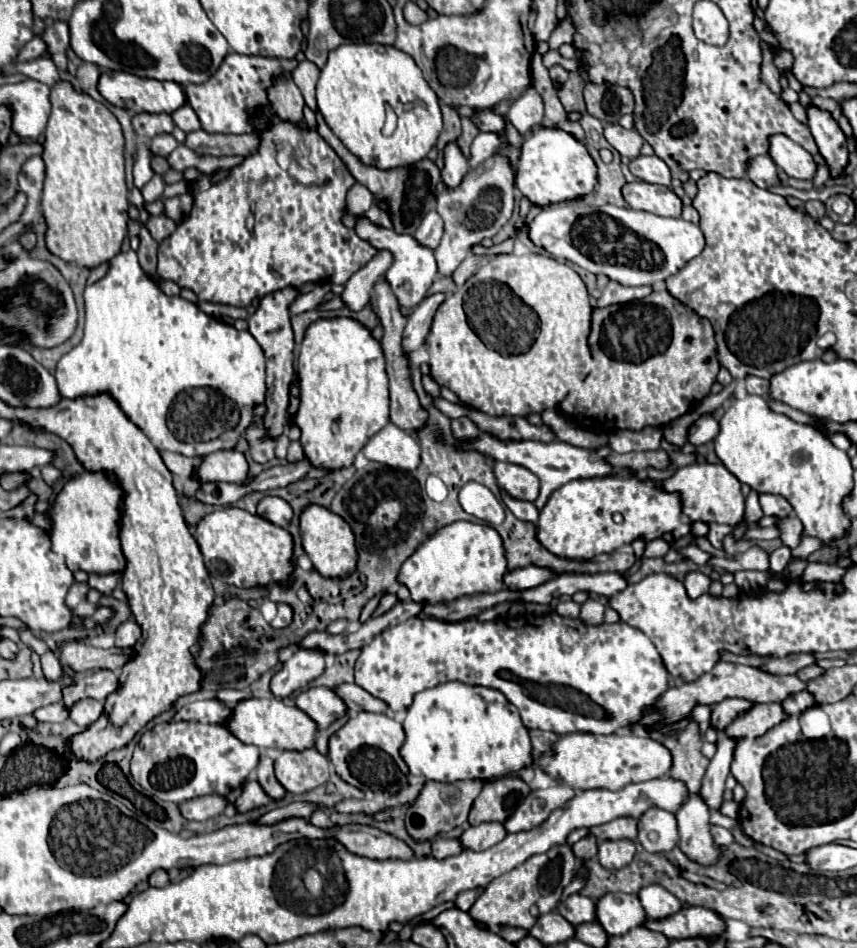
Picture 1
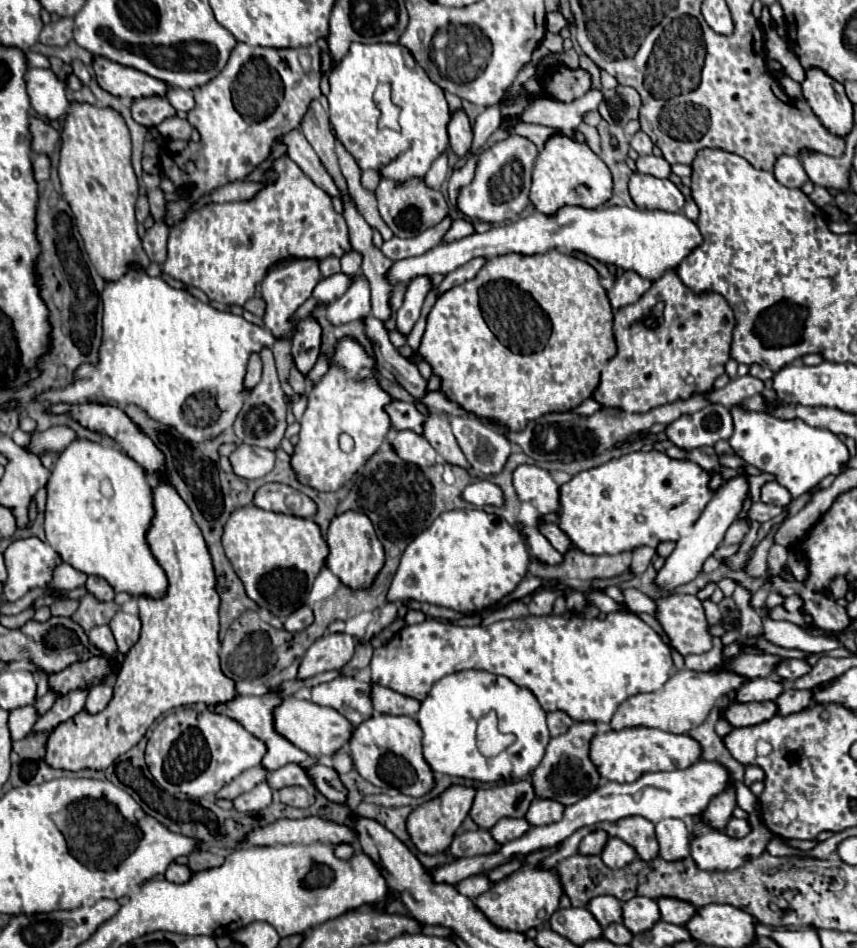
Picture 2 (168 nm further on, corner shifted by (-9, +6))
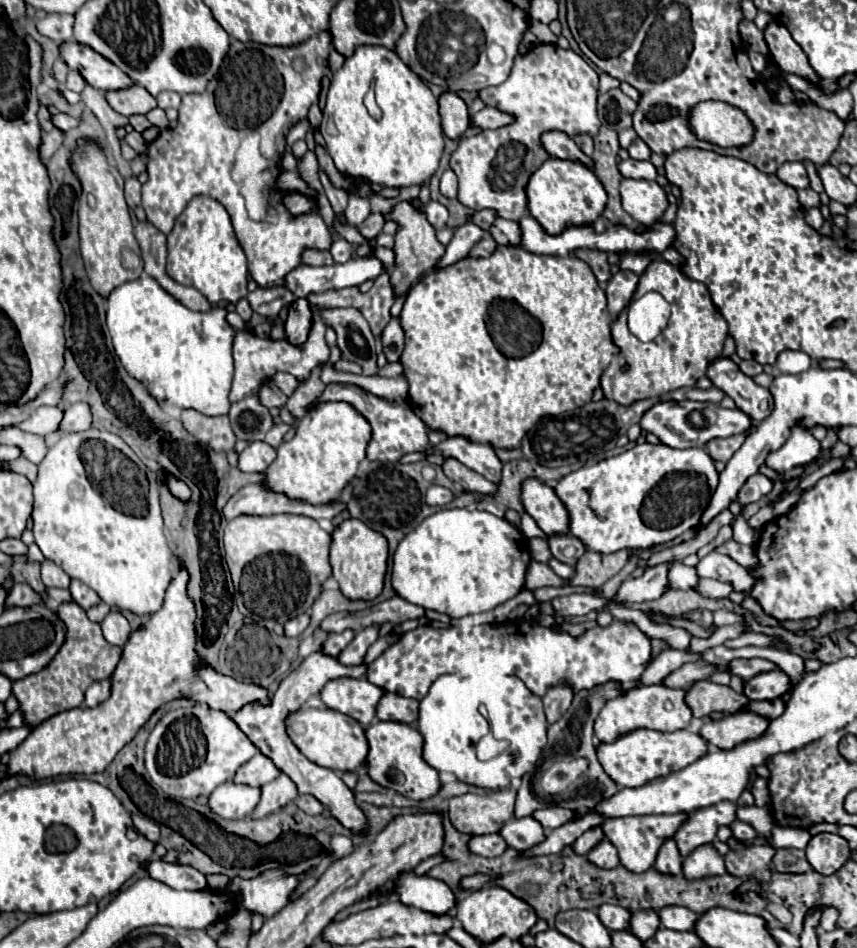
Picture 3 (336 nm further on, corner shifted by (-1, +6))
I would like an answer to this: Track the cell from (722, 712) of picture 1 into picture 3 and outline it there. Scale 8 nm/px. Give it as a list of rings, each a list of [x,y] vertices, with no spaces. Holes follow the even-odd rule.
[[[782,670],[762,672],[744,682],[744,694],[750,700],[774,700],[788,690],[790,678]]]

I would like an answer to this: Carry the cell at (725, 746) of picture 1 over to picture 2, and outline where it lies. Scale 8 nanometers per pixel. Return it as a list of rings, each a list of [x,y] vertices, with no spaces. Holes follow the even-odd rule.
[[[728,788],[726,792],[722,792],[720,796],[716,796],[710,802],[710,806],[702,814],[702,818],[704,818],[704,822],[708,822],[708,826],[716,826],[716,830],[724,830],[724,826],[732,818],[734,808],[736,808],[734,788]]]

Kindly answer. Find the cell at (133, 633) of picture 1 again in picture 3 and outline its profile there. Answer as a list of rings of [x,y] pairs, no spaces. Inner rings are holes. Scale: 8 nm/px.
[[[110,612],[104,620],[102,620],[102,632],[104,632],[104,638],[114,644],[114,646],[124,646],[128,642],[128,636],[130,636],[130,624],[128,620],[120,614],[120,612]]]

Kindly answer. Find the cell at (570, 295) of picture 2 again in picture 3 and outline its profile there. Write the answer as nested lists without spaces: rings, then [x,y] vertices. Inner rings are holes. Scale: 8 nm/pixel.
[[[498,246],[490,258],[462,258],[448,270],[436,270],[436,272],[426,274],[424,280],[410,290],[406,304],[400,312],[400,322],[406,332],[406,346],[404,346],[400,360],[404,364],[404,374],[410,382],[408,394],[410,394],[412,406],[414,406],[416,414],[420,414],[424,424],[434,430],[444,430],[448,436],[458,434],[458,436],[472,438],[472,442],[490,442],[494,448],[508,448],[508,450],[518,448],[522,436],[540,418],[556,417],[562,412],[574,412],[576,408],[586,404],[592,398],[592,392],[600,386],[600,374],[602,374],[604,366],[608,366],[612,356],[618,352],[610,340],[612,320],[606,310],[606,294],[598,286],[596,276],[592,274],[590,266],[572,256],[568,256],[568,258],[538,256],[528,250],[520,250],[516,246]]]

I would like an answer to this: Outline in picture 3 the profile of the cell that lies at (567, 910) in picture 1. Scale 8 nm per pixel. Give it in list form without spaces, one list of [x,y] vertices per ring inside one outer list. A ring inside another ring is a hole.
[[[602,904],[598,910],[596,910],[600,922],[608,928],[608,930],[626,930],[628,928],[628,918],[630,918],[630,912],[624,910],[622,906],[616,906],[616,904]]]

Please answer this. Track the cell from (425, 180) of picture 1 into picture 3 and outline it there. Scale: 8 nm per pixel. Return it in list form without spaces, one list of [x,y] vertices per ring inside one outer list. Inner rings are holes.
[[[408,200],[398,202],[388,214],[384,214],[384,218],[388,222],[398,224],[398,232],[394,234],[394,240],[396,240],[396,244],[394,244],[396,270],[392,270],[390,280],[392,280],[392,286],[396,286],[396,294],[402,294],[404,290],[408,290],[416,282],[416,278],[424,270],[430,270],[438,262],[438,258],[444,254],[446,248],[436,240],[436,228],[428,222],[426,212],[412,206],[412,202],[408,202]]]

